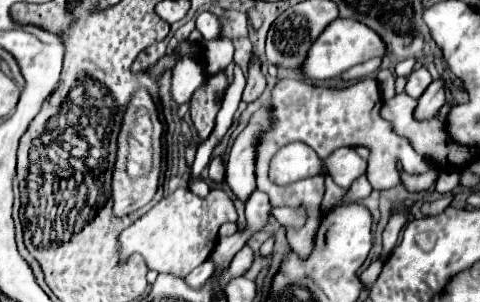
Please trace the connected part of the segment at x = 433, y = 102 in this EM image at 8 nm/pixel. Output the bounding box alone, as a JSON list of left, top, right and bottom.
[415,78,445,120]

